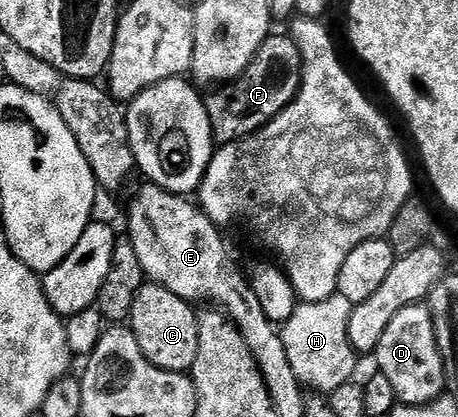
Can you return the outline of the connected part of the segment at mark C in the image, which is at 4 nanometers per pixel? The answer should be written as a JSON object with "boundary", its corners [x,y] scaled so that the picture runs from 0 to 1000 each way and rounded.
{"boundary":[[[317,683],[308,691],[306,715],[334,746],[293,753],[286,765],[286,791],[299,813],[303,837],[317,849],[323,871],[336,871],[352,890],[404,894],[419,882],[430,854],[430,770],[432,758],[406,741],[402,717],[382,712],[362,688]]]}

